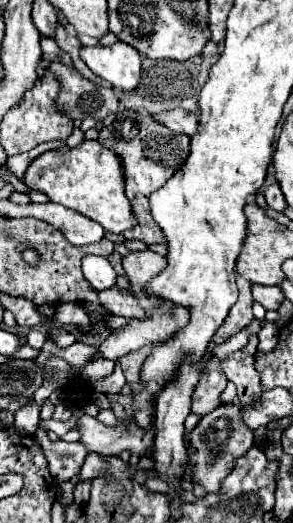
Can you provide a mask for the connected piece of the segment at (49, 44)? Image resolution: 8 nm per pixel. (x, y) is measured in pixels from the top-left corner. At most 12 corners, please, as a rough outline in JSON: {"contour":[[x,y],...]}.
{"contour":[[41,39],[43,59],[71,65],[53,39]]}

